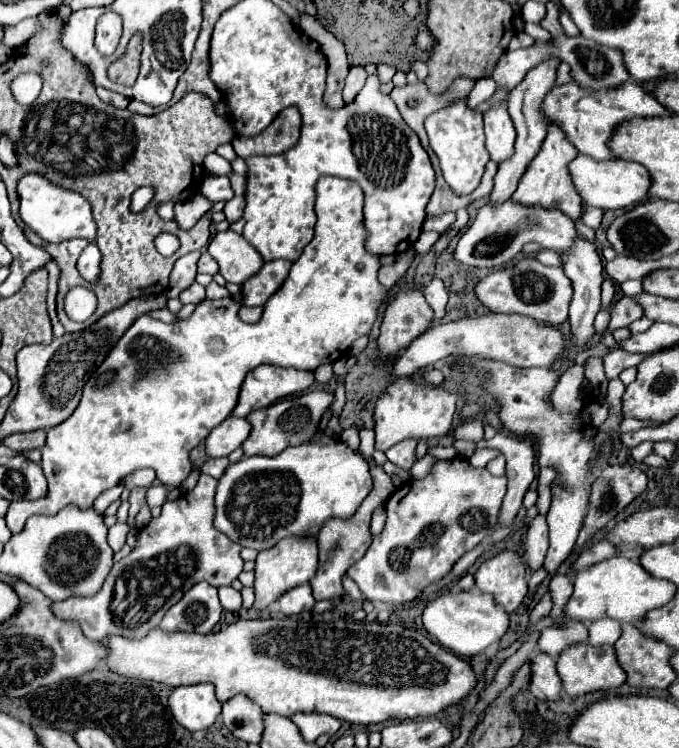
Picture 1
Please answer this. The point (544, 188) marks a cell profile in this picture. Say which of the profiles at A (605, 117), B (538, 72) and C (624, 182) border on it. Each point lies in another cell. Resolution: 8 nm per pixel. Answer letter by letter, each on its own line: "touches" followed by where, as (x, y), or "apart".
A: touches (565, 135)
B: touches (530, 162)
C: touches (572, 180)

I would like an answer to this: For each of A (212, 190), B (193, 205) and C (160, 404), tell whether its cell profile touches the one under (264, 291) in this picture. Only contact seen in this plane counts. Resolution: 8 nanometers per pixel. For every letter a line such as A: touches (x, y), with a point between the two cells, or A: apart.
A: apart
B: apart
C: touches (281, 285)

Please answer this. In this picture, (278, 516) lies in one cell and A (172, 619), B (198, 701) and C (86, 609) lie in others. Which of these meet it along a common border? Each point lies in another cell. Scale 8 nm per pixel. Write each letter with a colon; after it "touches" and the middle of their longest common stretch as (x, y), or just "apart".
A: apart
B: apart
C: touches (213, 519)

